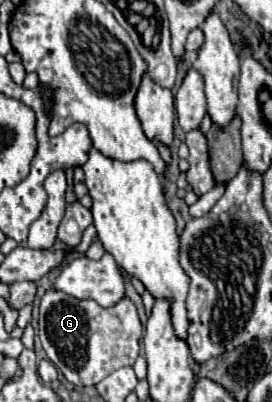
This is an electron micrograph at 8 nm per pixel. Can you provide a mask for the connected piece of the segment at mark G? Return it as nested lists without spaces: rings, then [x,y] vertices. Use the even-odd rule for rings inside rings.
[[[49,290],[43,296],[39,306],[39,338],[41,338],[43,350],[47,352],[47,358],[63,372],[63,376],[73,386],[95,386],[113,370],[123,366],[133,366],[133,362],[139,356],[141,334],[143,334],[143,326],[139,322],[133,302],[127,296],[111,308],[101,308],[93,300],[77,300],[77,298],[71,298],[69,294]]]

